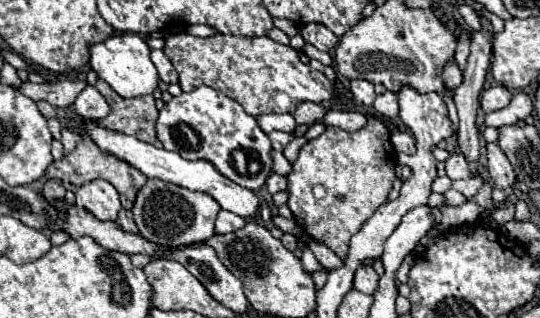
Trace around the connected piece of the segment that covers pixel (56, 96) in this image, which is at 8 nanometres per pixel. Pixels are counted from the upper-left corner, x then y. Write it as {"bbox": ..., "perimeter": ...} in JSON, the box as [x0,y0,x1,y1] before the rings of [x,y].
{"bbox":[18,80,86,108],"perimeter":[[[62,80],[62,82],[44,82],[44,84],[34,84],[34,82],[22,82],[18,88],[24,96],[30,100],[46,100],[56,108],[66,108],[74,102],[74,98],[86,88],[86,82],[80,80]]]}

